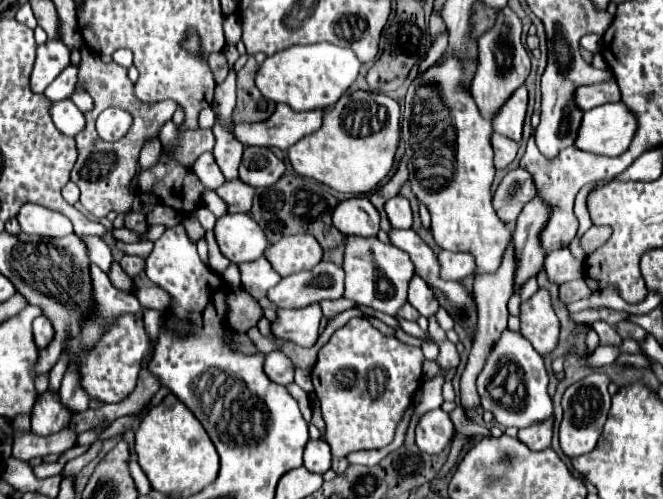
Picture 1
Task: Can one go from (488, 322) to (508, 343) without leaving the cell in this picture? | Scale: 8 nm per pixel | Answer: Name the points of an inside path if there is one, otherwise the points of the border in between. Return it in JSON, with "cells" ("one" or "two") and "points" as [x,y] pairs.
{"cells":"two","points":[[480,405],[480,397],[476,388],[477,377],[481,369],[484,368],[484,362],[488,357],[489,349],[496,344],[501,333],[508,328]]}

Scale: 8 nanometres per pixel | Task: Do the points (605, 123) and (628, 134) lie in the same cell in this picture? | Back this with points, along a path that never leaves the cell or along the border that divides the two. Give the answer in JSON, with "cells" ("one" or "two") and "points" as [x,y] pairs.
{"cells":"one","points":[[617,134]]}

